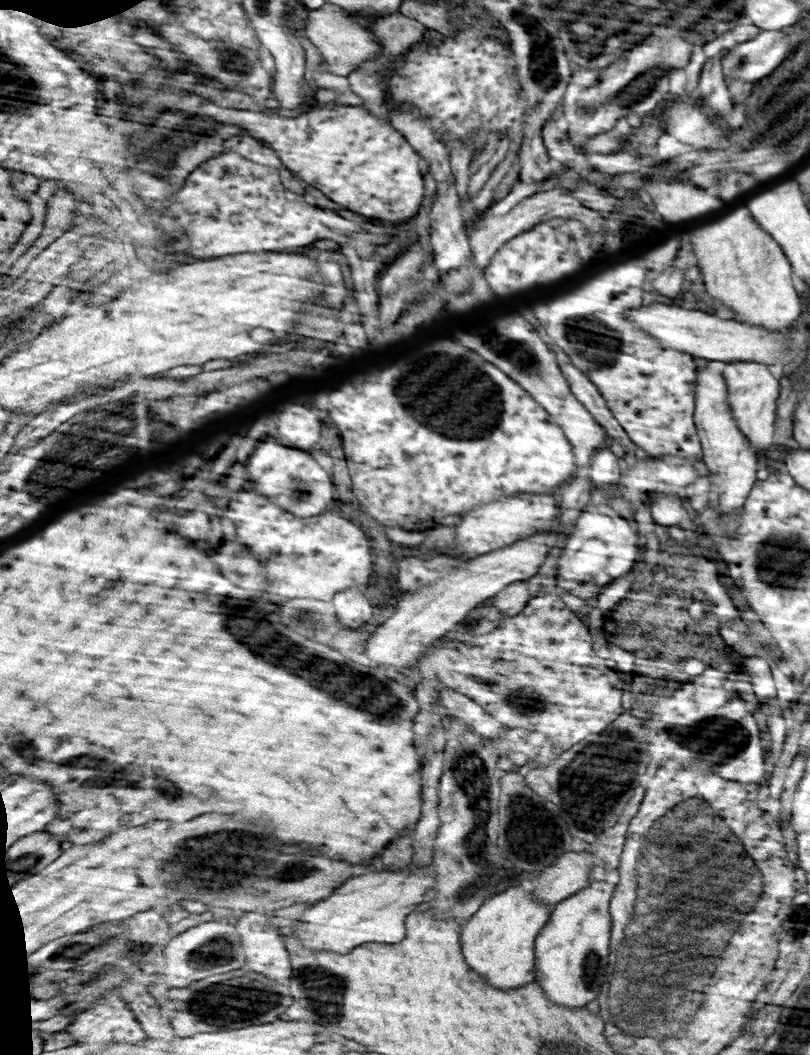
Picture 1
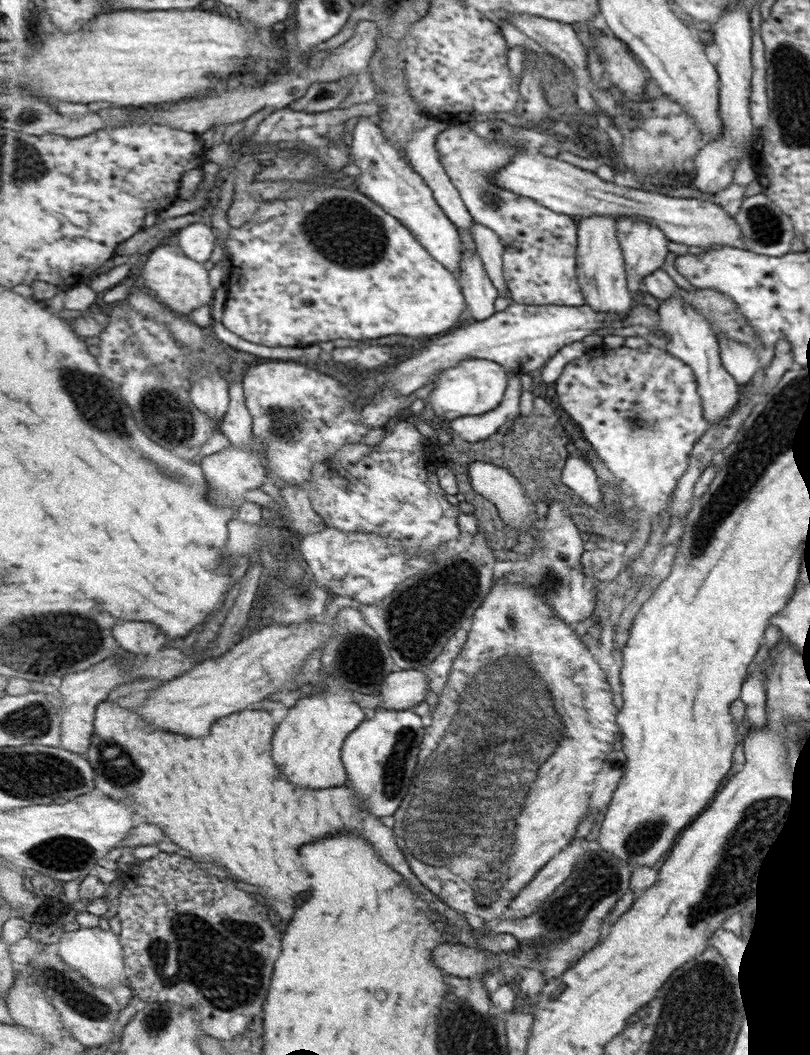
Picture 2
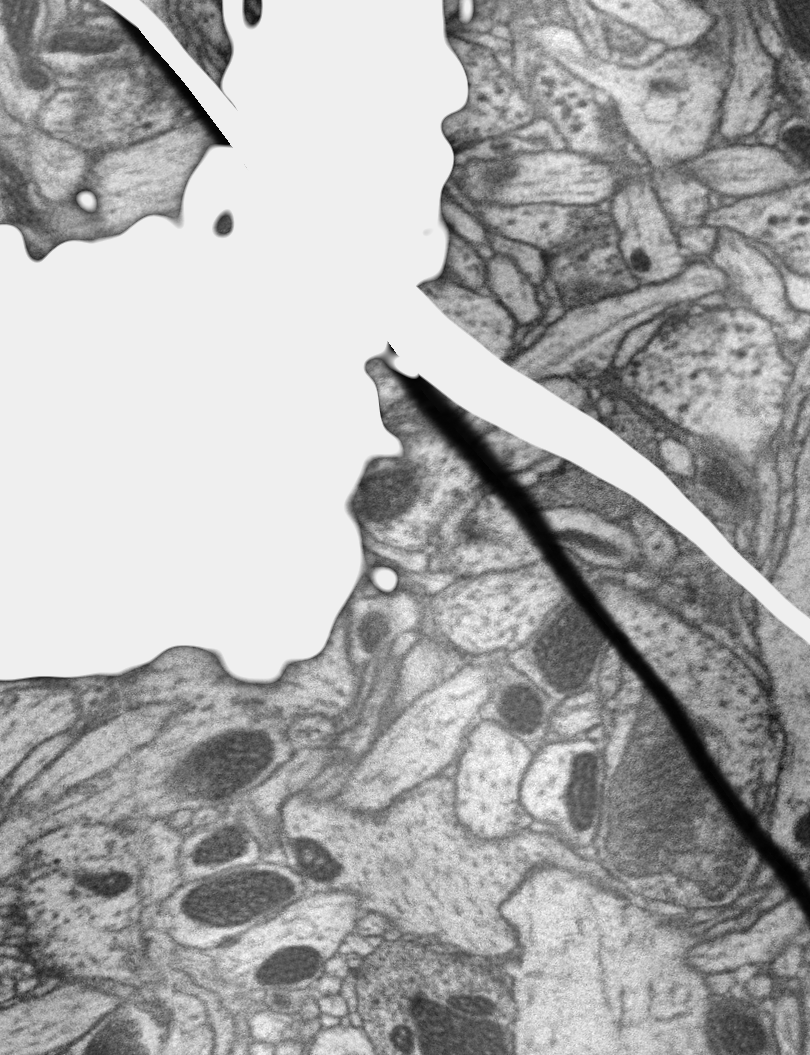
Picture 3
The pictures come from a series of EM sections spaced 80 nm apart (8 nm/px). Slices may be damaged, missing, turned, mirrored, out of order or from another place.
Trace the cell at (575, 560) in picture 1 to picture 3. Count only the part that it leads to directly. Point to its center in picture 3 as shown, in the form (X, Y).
(517, 444)

